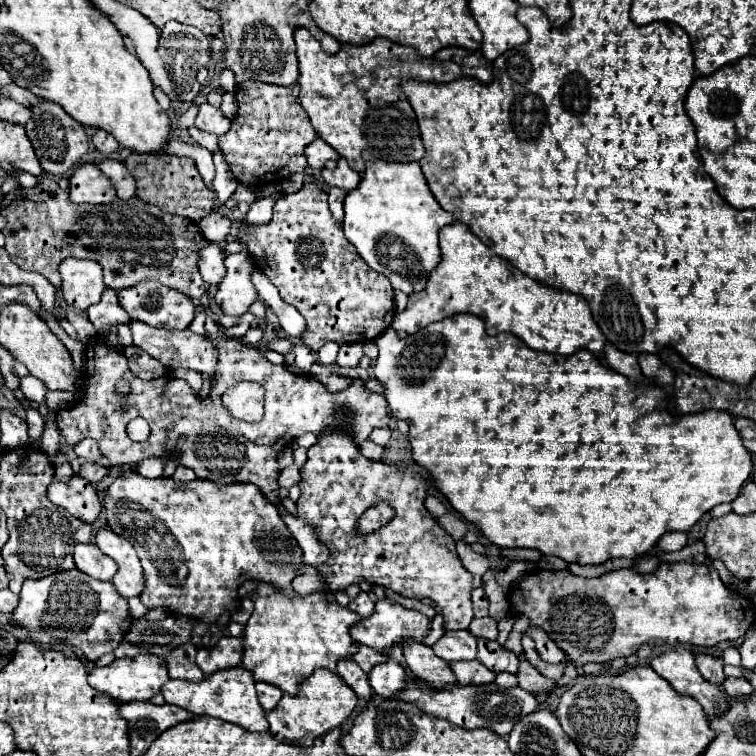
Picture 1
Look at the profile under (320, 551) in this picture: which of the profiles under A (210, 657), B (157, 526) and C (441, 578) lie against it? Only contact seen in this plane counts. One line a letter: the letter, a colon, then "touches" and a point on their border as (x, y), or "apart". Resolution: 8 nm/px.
A: apart
B: touches (291, 533)
C: touches (317, 537)

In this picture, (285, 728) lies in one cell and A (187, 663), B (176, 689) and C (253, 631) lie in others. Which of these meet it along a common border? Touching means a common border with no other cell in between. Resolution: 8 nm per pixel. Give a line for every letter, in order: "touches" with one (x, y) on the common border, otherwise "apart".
A: apart
B: touches (267, 721)
C: touches (307, 678)

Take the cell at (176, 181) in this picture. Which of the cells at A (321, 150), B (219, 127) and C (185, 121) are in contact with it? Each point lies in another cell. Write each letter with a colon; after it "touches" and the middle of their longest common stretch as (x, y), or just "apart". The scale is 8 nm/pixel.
A: apart
B: apart
C: apart

